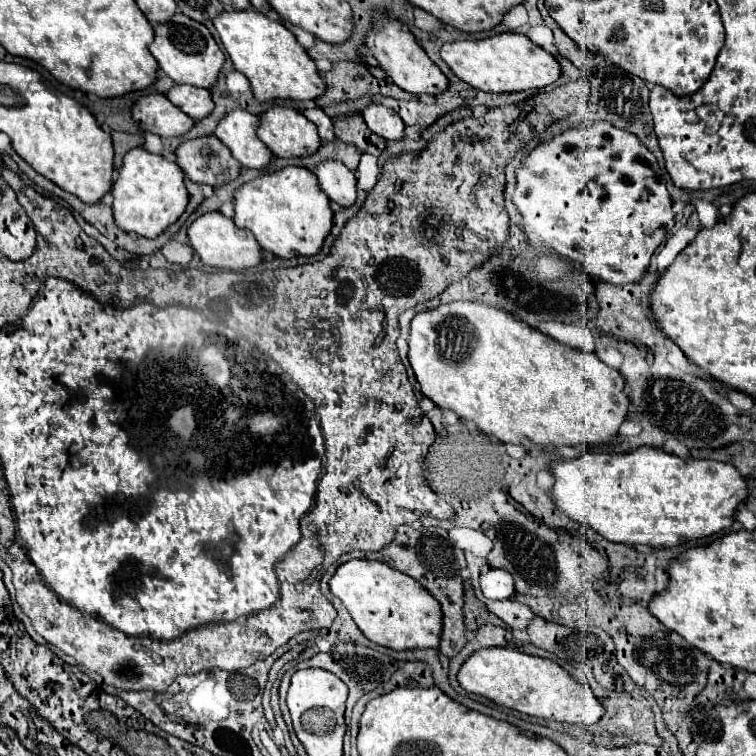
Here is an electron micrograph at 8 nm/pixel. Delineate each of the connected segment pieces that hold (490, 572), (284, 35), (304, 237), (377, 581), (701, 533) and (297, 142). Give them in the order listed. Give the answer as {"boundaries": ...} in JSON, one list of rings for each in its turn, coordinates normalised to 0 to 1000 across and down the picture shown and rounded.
{"boundaries":[[[[646,751],[635,762],[635,778],[643,791],[669,794],[669,791],[680,788],[680,765],[669,754]]],[[[307,13],[286,21],[283,37],[288,40],[291,53],[310,82],[310,90],[331,106],[341,135],[360,135],[368,130],[418,132],[431,122],[431,111],[415,79],[376,32],[362,29],[339,13]]],[[[397,220],[347,230],[312,251],[310,259],[310,294],[336,310],[339,320],[368,341],[415,339],[426,331],[431,312],[439,302],[442,280],[437,265],[426,257],[418,233]]],[[[463,741],[444,751],[437,780],[455,796],[479,839],[500,854],[519,860],[579,857],[585,841],[585,807],[569,783],[540,759],[500,741]]],[[[849,590],[836,601],[772,601],[762,608],[738,611],[730,616],[730,630],[730,659],[749,683],[783,696],[802,714],[828,722],[854,720],[862,725],[886,725],[937,712],[963,701],[971,693],[976,667],[989,659],[989,640],[968,614],[918,606],[902,608],[892,601],[857,590]]],[[[362,140],[357,143],[354,148],[349,148],[344,153],[344,167],[341,167],[341,183],[360,198],[362,206],[368,209],[399,209],[399,206],[413,206],[426,185],[434,185],[434,188],[442,188],[444,180],[442,180],[442,167],[439,167],[439,156],[429,151],[426,143],[413,143],[413,146],[405,146],[402,151],[399,148],[392,148],[389,143],[381,143],[381,140]]]]}

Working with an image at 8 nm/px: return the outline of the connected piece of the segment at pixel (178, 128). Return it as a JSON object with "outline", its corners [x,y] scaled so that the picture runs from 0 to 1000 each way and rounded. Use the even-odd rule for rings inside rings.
{"outline":[[[214,124],[185,130],[175,143],[175,153],[190,175],[209,180],[243,180],[257,167],[257,159]]]}

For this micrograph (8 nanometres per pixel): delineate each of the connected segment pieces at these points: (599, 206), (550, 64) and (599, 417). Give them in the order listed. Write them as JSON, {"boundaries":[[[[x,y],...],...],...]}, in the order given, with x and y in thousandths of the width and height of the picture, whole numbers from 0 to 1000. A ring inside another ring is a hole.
{"boundaries":[[[[788,161],[788,164],[778,167],[778,169],[757,169],[757,172],[743,175],[741,180],[730,183],[728,188],[714,190],[693,212],[693,217],[685,225],[683,235],[685,235],[685,243],[683,243],[683,254],[680,254],[680,267],[683,267],[685,278],[688,278],[688,283],[693,286],[696,299],[701,299],[704,307],[709,312],[714,312],[714,317],[720,317],[725,325],[730,325],[741,339],[754,341],[759,347],[767,347],[772,352],[772,357],[783,368],[796,370],[796,373],[807,373],[807,376],[839,376],[844,370],[849,370],[852,362],[857,360],[860,341],[862,341],[865,331],[884,315],[884,310],[886,310],[886,304],[892,299],[889,265],[886,265],[886,257],[881,251],[881,235],[878,235],[878,228],[870,222],[870,214],[868,214],[865,204],[852,190],[847,190],[847,185],[839,177],[817,172],[810,164],[804,164],[804,161]]],[[[669,42],[669,45],[638,50],[638,53],[614,53],[614,56],[587,58],[582,71],[608,106],[640,122],[661,124],[661,122],[690,122],[690,119],[720,116],[735,108],[743,98],[738,79],[720,63],[709,61],[690,42]]],[[[595,399],[595,402],[585,402],[585,405],[574,407],[574,410],[563,410],[558,415],[550,415],[548,423],[545,423],[540,458],[542,458],[542,463],[540,463],[542,484],[548,489],[550,505],[556,508],[556,519],[563,526],[569,526],[579,540],[598,542],[608,553],[614,553],[619,558],[627,558],[635,571],[651,574],[651,577],[656,577],[667,587],[688,587],[698,598],[709,598],[709,595],[720,595],[720,593],[738,593],[738,590],[804,590],[804,587],[815,585],[817,566],[820,566],[820,561],[831,550],[833,529],[831,529],[831,521],[825,516],[823,497],[820,497],[817,489],[796,481],[788,468],[775,468],[775,466],[770,466],[765,460],[754,460],[754,458],[749,458],[743,452],[735,452],[733,447],[717,442],[714,437],[709,437],[704,431],[696,431],[693,426],[683,423],[672,413],[656,410],[656,407],[643,405],[643,402]]]]}

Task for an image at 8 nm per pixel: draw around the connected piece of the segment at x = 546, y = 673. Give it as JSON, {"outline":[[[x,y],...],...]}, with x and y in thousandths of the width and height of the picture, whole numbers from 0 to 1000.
{"outline":[[[640,857],[627,862],[611,881],[606,902],[616,915],[635,918],[661,934],[680,937],[706,950],[780,960],[788,958],[799,944],[796,931],[786,921],[778,902],[765,902],[733,873],[698,868],[677,857]]]}

